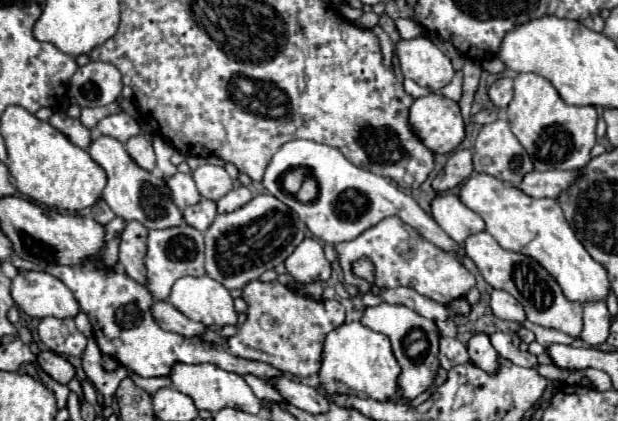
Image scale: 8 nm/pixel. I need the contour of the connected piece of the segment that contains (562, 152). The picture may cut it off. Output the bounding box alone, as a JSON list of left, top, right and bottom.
[507,74,597,170]

